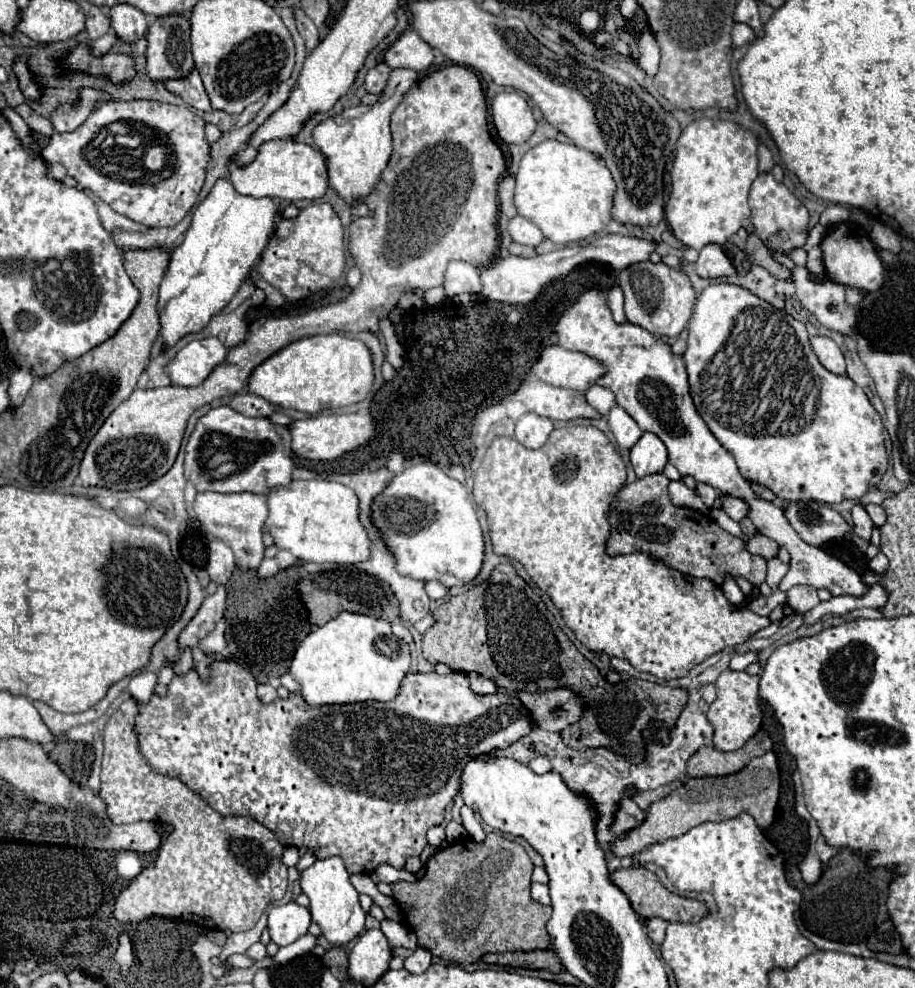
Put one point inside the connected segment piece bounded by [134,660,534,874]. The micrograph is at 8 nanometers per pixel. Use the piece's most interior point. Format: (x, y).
(328, 771)

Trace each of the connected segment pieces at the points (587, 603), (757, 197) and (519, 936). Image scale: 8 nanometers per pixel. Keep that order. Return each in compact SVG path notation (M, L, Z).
M564 426L564 428L558 428L550 434L548 442L538 448L538 450L530 450L522 444L518 444L518 440L514 438L508 438L508 436L500 436L496 438L484 460L482 460L482 466L478 468L476 472L476 478L474 478L474 500L476 504L486 512L486 520L488 520L488 532L490 532L490 538L492 538L492 548L498 556L508 556L512 560L518 560L524 570L530 574L530 578L534 580L534 584L548 592L550 600L554 602L554 606L562 612L562 618L566 622L566 626L576 634L576 638L592 652L596 650L602 650L606 652L608 656L616 656L616 658L624 658L628 660L638 672L650 672L654 674L656 678L660 680L668 680L668 678L682 678L686 676L696 664L700 664L702 660L706 660L708 656L724 650L726 646L736 646L736 644L742 644L746 642L754 632L758 632L760 628L766 628L770 624L770 618L766 616L758 616L754 614L752 610L744 608L744 616L738 616L736 608L732 604L728 604L728 600L724 598L722 590L718 584L706 580L706 578L686 578L684 574L680 574L678 570L672 570L668 566L664 566L662 562L654 562L648 554L642 554L642 552L636 552L636 554L626 554L626 556L608 556L606 550L604 550L604 544L610 536L610 524L606 520L606 512L616 496L616 492L624 486L626 482L626 466L622 462L622 456L618 454L618 450L610 444L610 440L606 438L604 432L600 432L598 428L594 426Z
M758 174L750 190L750 208L752 208L752 226L754 234L766 244L768 250L788 254L794 248L802 248L808 238L808 208L784 186L774 180L772 174Z
M490 832L482 844L464 838L436 850L426 862L424 878L418 882L400 880L390 886L420 948L454 964L470 964L488 952L546 950L550 946L546 922L552 916L552 906L532 900L532 870L534 864L524 846Z

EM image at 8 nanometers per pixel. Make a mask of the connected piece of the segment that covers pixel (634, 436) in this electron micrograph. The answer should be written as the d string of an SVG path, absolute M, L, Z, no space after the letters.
M616 404L612 406L612 410L608 414L608 424L610 424L610 430L616 436L616 442L622 450L630 450L638 442L638 438L642 436L642 430L630 418L630 414Z

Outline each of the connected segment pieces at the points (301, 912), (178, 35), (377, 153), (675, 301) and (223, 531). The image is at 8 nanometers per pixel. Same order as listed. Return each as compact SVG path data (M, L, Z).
M298 902L276 904L268 914L270 938L278 946L288 946L308 932L310 922L310 910L300 906Z
M168 14L168 16L160 16L156 18L150 26L148 26L148 34L146 34L148 46L146 46L146 60L148 60L148 76L156 82L164 82L170 78L184 78L188 76L188 72L194 66L192 60L192 52L190 52L190 22L188 18L180 16L180 14Z
M394 68L374 104L358 104L352 108L344 108L340 114L326 118L312 130L314 144L326 158L328 182L348 204L354 198L366 198L374 190L374 184L380 180L380 174L386 168L388 158L392 154L390 114L416 82L418 72L410 68Z
M640 262L640 264L624 268L618 276L618 282L626 298L624 302L626 318L632 324L638 324L652 334L670 336L670 338L676 338L688 326L692 310L694 310L696 294L688 276L682 270L670 268L662 262L660 264Z
M198 492L194 498L194 514L204 526L204 530L228 544L234 552L236 566L240 570L256 570L264 558L264 544L262 544L262 526L268 516L266 496L250 494L250 492L234 492L234 494L220 494L220 492Z

